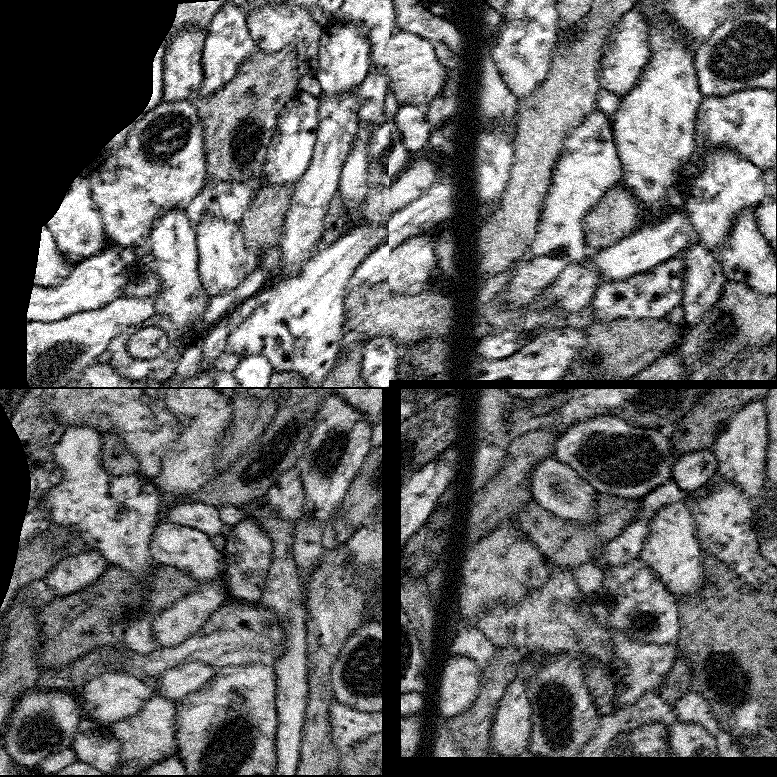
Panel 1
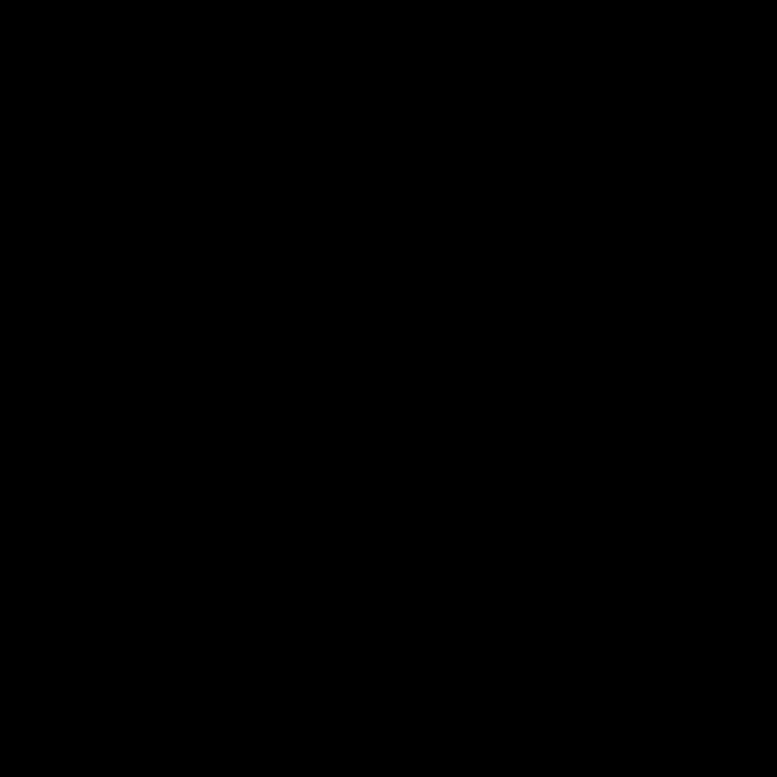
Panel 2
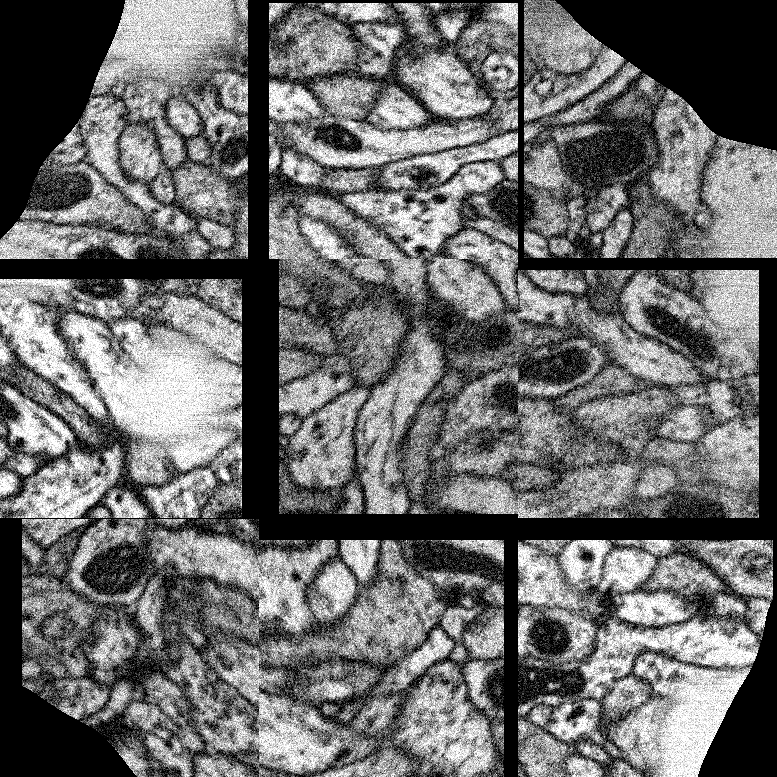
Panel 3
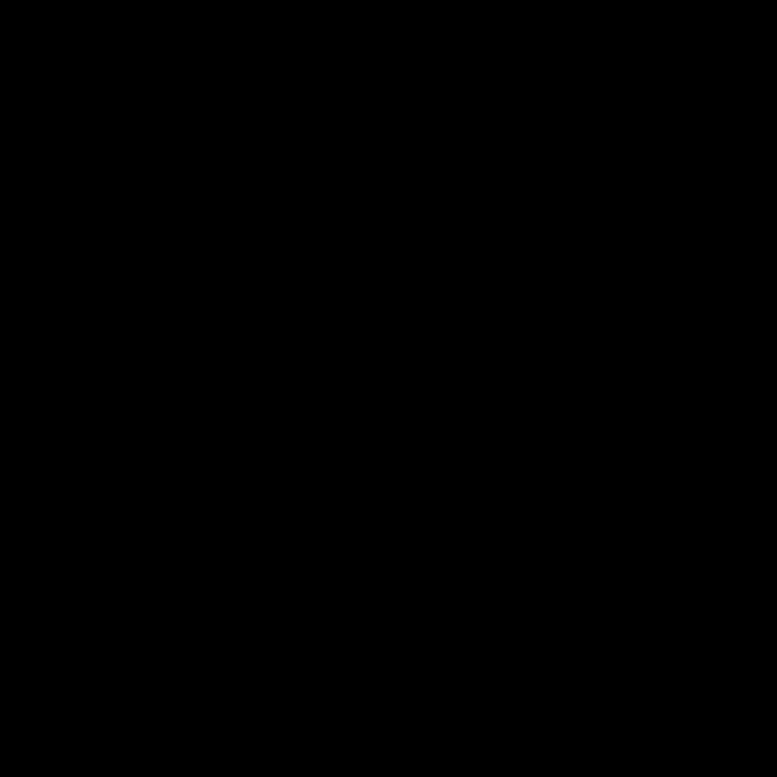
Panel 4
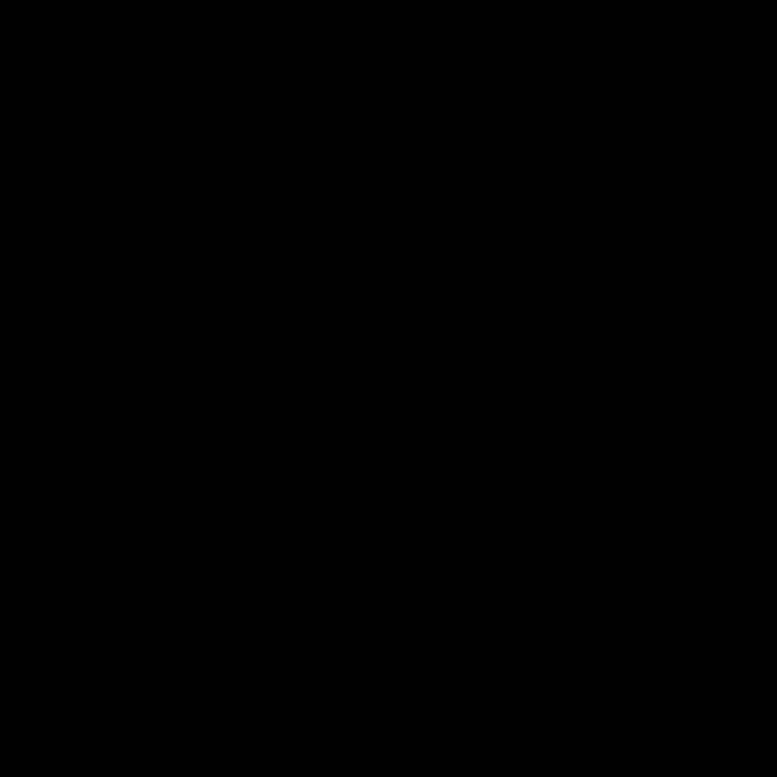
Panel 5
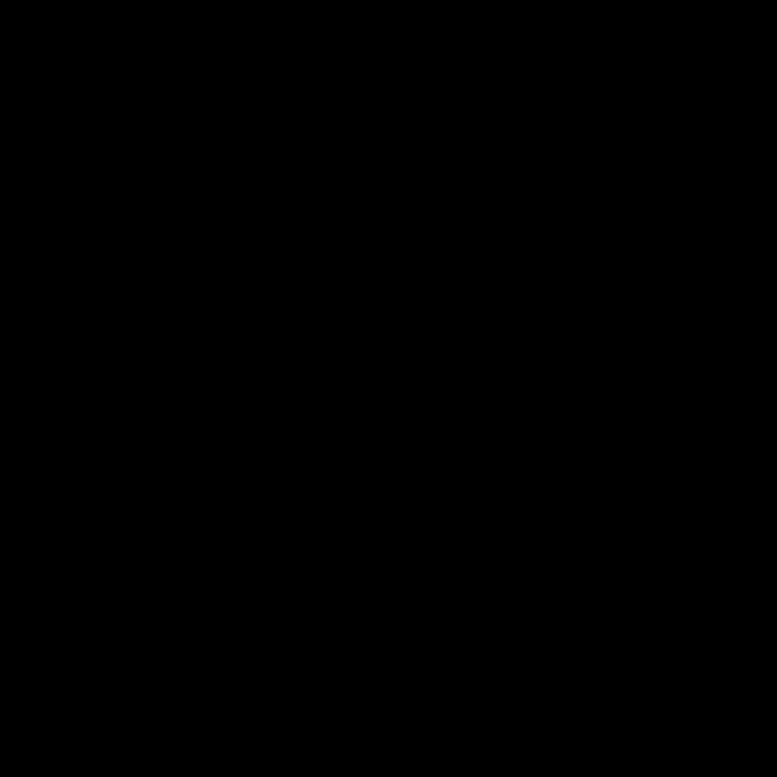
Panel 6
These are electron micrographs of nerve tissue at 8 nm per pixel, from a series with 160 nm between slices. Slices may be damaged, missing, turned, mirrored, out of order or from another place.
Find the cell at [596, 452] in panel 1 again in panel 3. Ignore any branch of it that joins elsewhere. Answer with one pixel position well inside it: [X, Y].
[336, 586]

